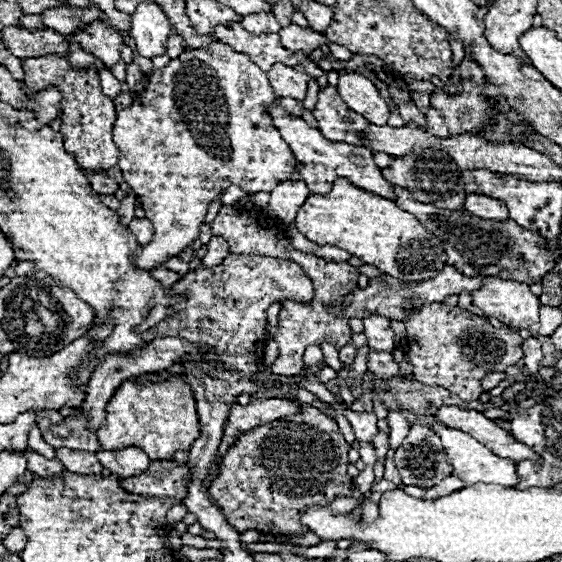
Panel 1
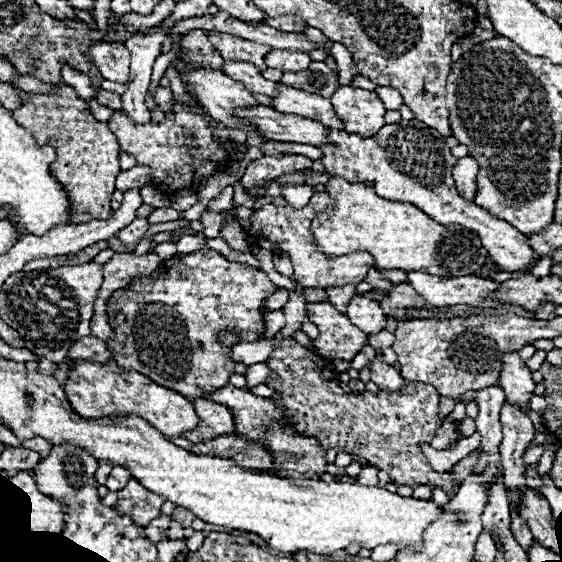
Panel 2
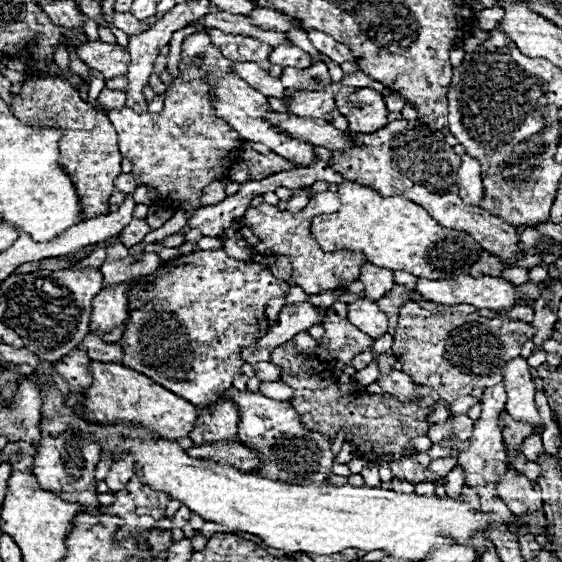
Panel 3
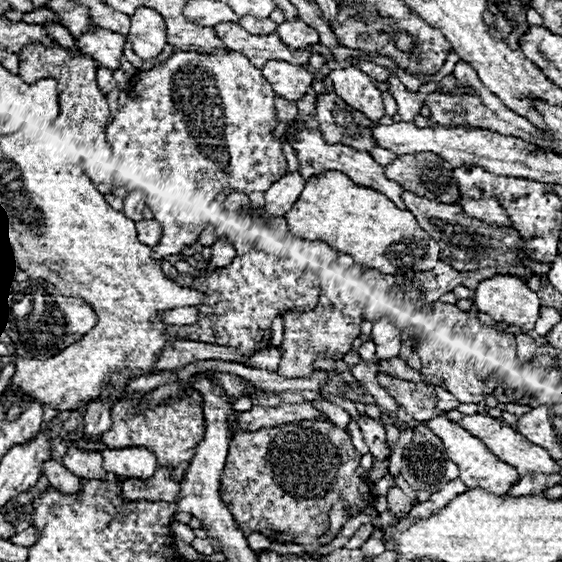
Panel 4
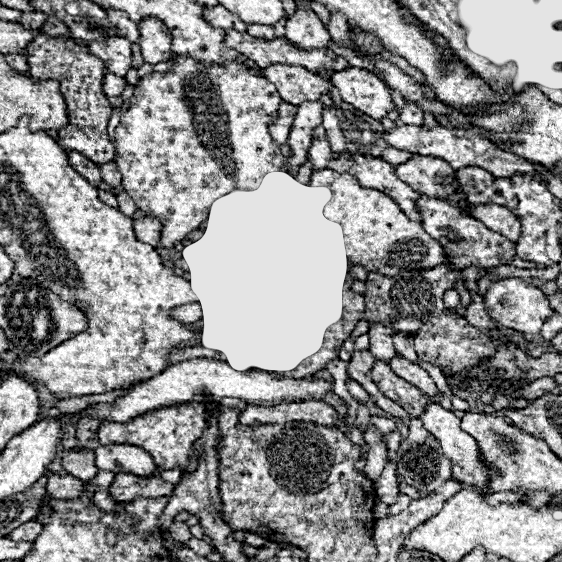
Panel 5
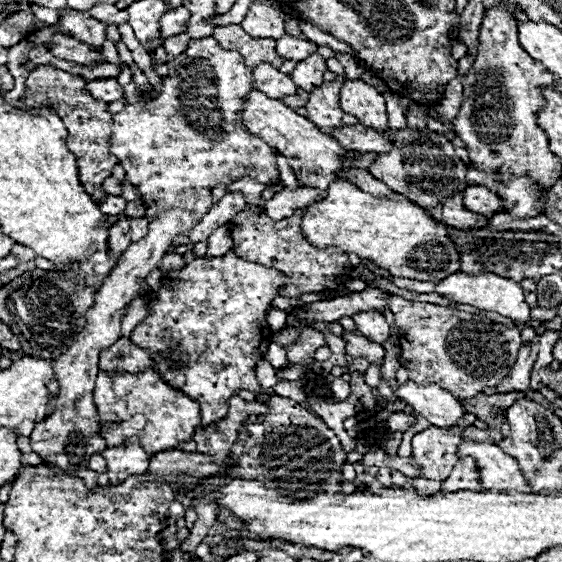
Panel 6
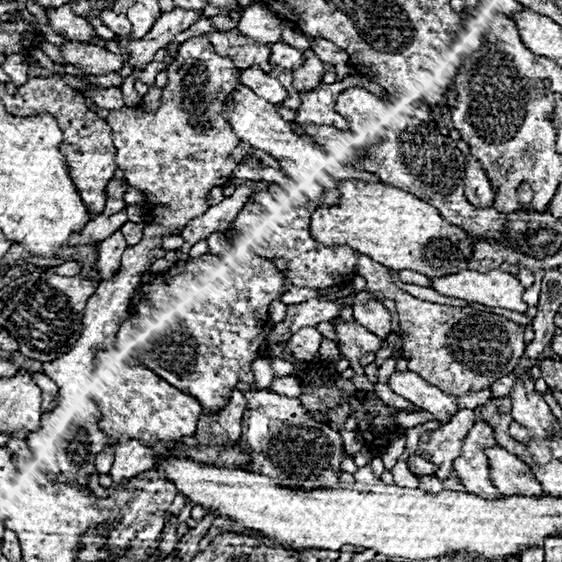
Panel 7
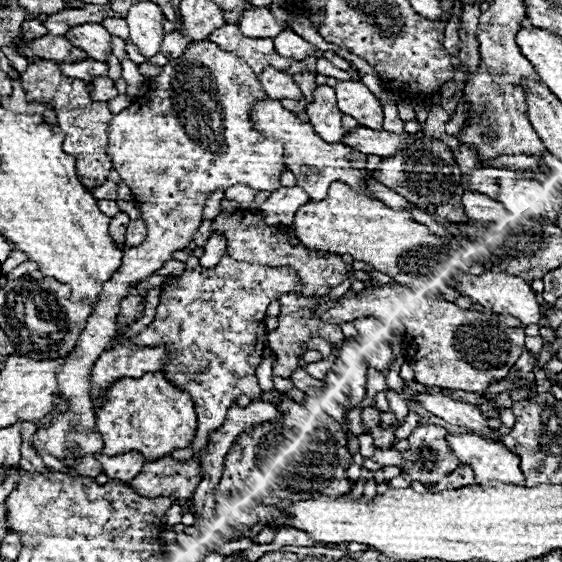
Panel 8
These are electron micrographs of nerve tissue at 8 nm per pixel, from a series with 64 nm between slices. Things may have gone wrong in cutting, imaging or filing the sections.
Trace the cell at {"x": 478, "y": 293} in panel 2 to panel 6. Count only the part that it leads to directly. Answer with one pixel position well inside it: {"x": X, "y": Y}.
{"x": 490, "y": 292}

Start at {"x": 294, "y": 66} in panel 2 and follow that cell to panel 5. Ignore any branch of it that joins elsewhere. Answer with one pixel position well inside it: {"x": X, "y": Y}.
{"x": 304, "y": 30}

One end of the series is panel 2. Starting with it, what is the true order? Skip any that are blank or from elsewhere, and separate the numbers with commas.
2, 3, 7, 6, 8, 1, 4, 5

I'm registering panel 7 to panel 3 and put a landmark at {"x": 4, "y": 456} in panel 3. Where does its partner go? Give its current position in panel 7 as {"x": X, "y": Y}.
{"x": 1, "y": 460}

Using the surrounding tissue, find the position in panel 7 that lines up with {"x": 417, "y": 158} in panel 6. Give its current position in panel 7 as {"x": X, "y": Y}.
{"x": 420, "y": 154}

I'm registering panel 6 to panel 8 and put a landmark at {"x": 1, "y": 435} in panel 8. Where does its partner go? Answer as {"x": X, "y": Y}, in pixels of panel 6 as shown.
{"x": 4, "y": 432}

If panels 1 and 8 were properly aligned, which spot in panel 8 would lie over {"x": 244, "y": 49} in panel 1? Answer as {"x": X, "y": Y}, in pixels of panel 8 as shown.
{"x": 241, "y": 52}

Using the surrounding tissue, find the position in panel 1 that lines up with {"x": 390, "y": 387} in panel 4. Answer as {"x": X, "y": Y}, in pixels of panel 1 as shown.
{"x": 385, "y": 384}

